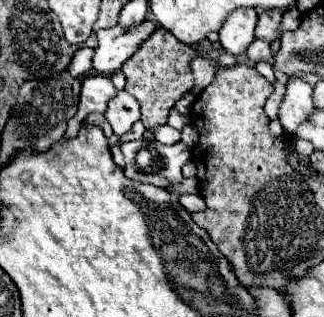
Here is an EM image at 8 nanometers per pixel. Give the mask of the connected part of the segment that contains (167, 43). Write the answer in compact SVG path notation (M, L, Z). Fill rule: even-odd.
M158 28L135 53L133 60L123 64L123 74L129 78L129 94L133 94L141 104L141 122L145 128L167 124L167 112L193 88L191 60L197 56L197 48L179 42L171 32Z

